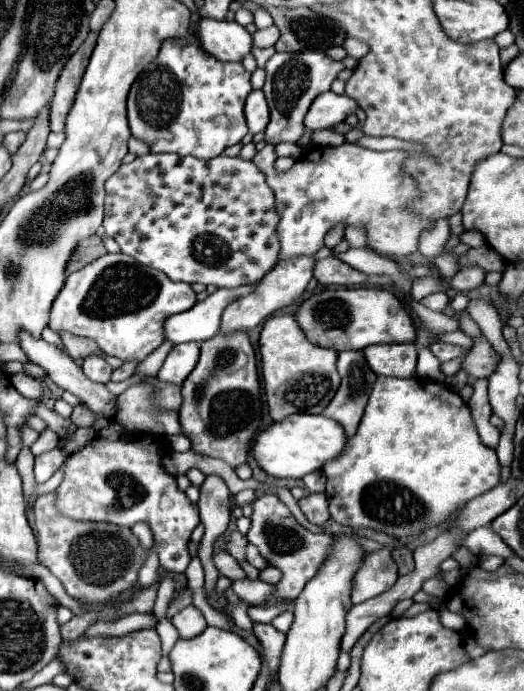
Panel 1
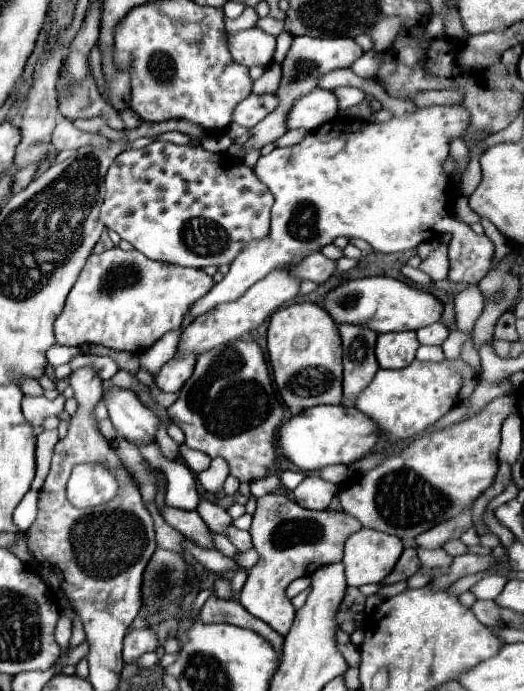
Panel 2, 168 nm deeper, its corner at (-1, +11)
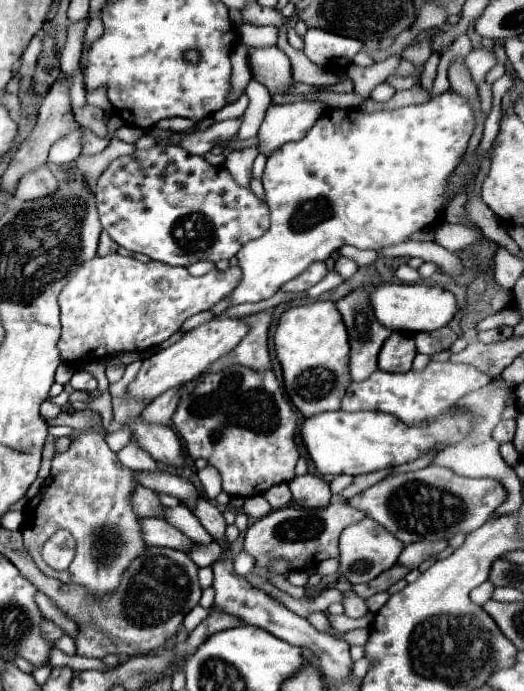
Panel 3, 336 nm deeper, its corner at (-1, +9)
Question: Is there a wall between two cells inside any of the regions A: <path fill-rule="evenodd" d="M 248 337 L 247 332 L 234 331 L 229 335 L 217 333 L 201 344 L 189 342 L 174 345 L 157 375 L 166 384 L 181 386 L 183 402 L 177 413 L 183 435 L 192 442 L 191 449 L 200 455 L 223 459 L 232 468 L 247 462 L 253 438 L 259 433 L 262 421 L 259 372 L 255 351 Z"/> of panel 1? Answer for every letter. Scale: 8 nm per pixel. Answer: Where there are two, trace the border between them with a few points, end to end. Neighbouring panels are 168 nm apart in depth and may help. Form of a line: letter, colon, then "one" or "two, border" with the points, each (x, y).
A: two, border (201, 344), (197, 362), (181, 385)

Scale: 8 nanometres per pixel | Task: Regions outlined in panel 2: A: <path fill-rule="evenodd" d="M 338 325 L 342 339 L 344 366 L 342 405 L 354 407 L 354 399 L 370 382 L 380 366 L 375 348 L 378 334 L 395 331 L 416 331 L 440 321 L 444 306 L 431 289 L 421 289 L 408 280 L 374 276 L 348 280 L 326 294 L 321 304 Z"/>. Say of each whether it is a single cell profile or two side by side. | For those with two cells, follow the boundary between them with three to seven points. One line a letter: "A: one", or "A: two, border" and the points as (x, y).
A: two, border (338, 325), (343, 322), (361, 324), (372, 329), (377, 334)

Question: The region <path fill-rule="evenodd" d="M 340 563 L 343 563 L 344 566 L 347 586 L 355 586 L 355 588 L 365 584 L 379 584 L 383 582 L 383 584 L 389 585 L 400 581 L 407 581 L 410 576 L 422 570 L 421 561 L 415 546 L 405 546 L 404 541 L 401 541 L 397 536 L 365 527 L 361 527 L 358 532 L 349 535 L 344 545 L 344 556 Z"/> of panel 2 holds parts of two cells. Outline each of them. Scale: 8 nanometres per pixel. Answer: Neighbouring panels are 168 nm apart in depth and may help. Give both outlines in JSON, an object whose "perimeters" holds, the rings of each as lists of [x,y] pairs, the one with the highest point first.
{"perimeters":[[[[361,527],[358,532],[350,534],[344,545],[344,556],[340,561],[344,566],[347,586],[358,588],[365,584],[381,583],[392,572],[404,548],[404,541],[399,537],[373,528]]],[[[405,546],[392,572],[382,582],[385,585],[389,585],[400,581],[407,581],[410,576],[415,575],[420,570],[422,570],[422,565],[416,552],[416,547]]]]}

